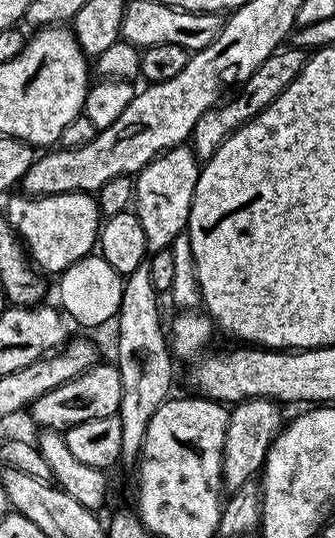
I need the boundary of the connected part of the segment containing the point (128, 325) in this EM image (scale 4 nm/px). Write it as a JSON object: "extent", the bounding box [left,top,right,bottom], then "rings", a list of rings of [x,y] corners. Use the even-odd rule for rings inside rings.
{"extent":[115,260,175,458],"rings":[[[148,260],[144,261],[129,273],[124,280],[125,287],[116,325],[119,329],[117,339],[117,358],[115,364],[123,379],[123,399],[117,408],[117,416],[123,423],[122,458],[136,458],[141,452],[147,423],[151,423],[151,415],[159,411],[164,401],[170,400],[169,388],[173,385],[173,364],[175,359],[169,339],[161,323],[159,313],[160,296],[151,283],[151,271]]]}

